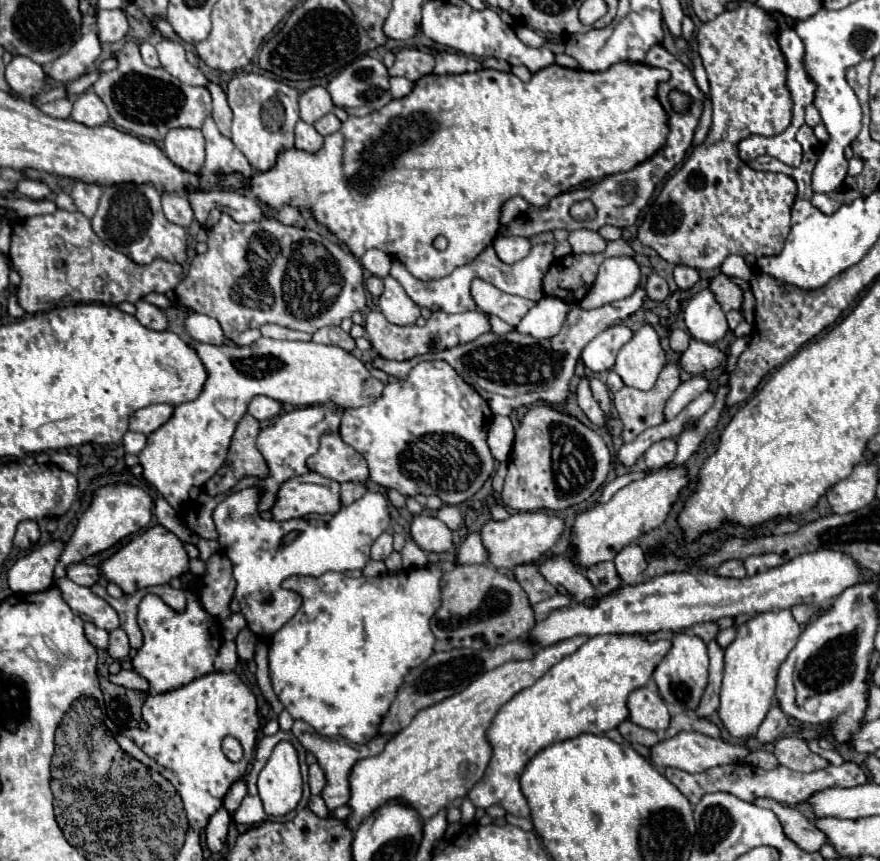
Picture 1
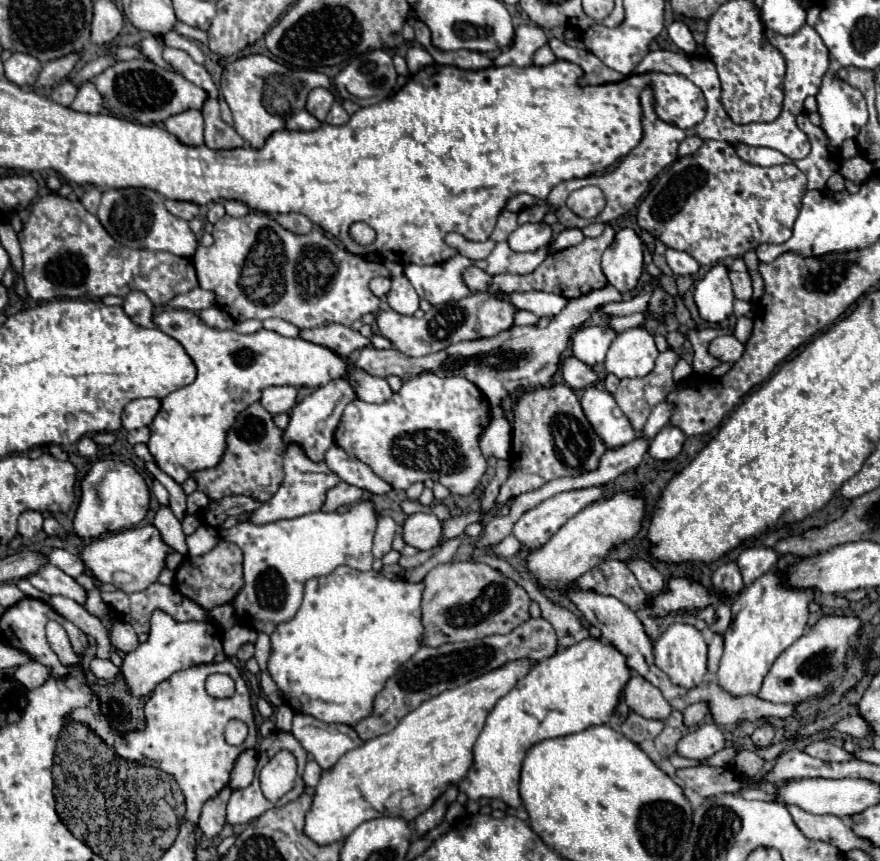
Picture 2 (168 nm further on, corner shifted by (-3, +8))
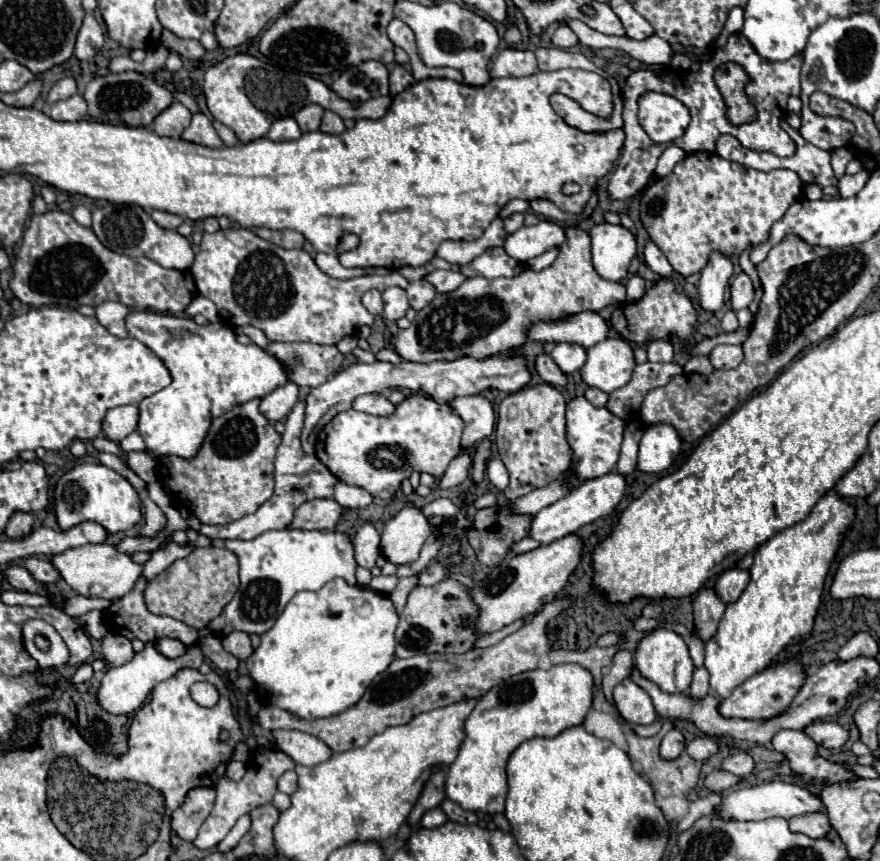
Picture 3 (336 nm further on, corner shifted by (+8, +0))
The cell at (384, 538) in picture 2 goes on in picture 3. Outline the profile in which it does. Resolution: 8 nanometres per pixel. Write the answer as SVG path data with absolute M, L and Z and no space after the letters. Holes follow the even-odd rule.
M363 524L357 528L353 536L353 548L355 548L355 560L359 566L371 570L375 566L375 560L379 556L379 532L373 528L373 524Z

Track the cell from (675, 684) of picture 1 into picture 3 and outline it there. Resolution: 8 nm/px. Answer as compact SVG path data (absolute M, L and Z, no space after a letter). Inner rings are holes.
M655 628L653 632L645 634L637 648L635 648L635 668L645 676L647 680L655 682L663 692L669 694L681 694L689 690L691 684L691 674L693 674L693 660L689 656L687 644L679 634L667 628Z

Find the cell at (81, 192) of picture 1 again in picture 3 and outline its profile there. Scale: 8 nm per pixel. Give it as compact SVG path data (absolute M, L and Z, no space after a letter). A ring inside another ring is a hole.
M77 206L77 208L73 208L73 218L81 224L81 226L85 226L85 228L89 228L91 226L91 212L85 208L85 206Z

